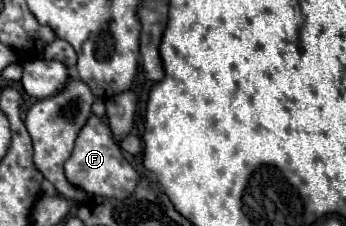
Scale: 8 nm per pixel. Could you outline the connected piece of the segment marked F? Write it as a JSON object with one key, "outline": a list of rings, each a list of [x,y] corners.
{"outline":[[[92,114],[88,118],[88,122],[84,124],[84,128],[80,130],[72,156],[64,164],[64,172],[72,186],[76,186],[88,194],[106,196],[106,198],[126,198],[128,194],[132,194],[132,190],[136,188],[136,182],[140,180],[138,172],[122,156],[120,146],[112,138],[110,126],[96,114]]]}

